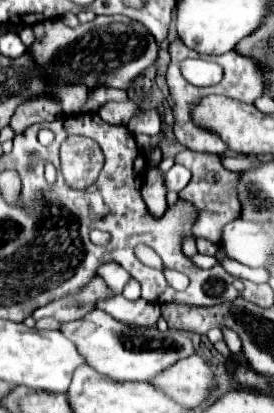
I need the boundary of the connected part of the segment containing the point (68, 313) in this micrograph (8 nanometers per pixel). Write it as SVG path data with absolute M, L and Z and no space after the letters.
M97 276L75 298L67 296L67 298L53 300L53 302L45 304L43 308L37 308L33 312L33 318L39 320L39 318L45 318L45 316L51 316L51 318L57 318L59 322L73 322L73 320L79 320L81 316L85 316L89 310L93 310L97 298L111 298L111 296L113 296L111 290Z

